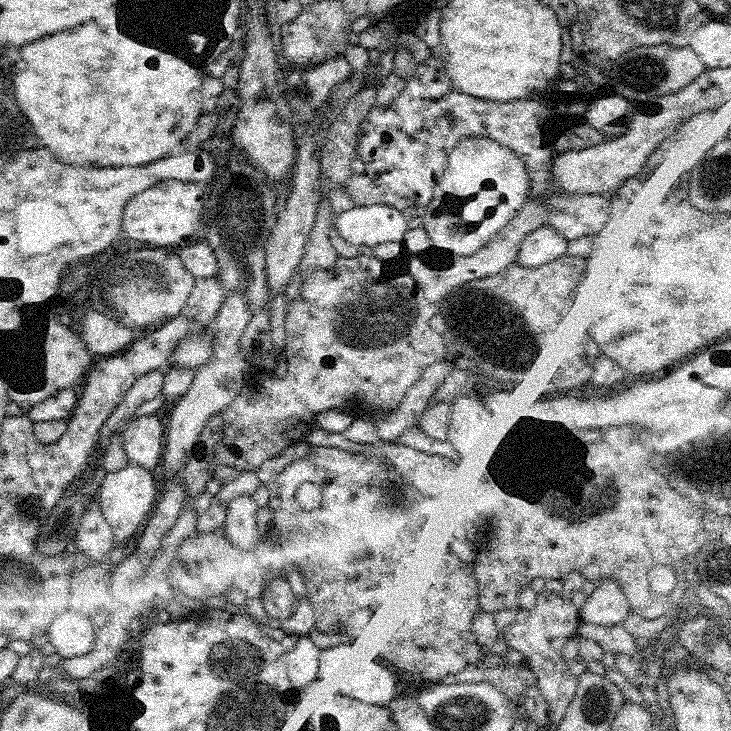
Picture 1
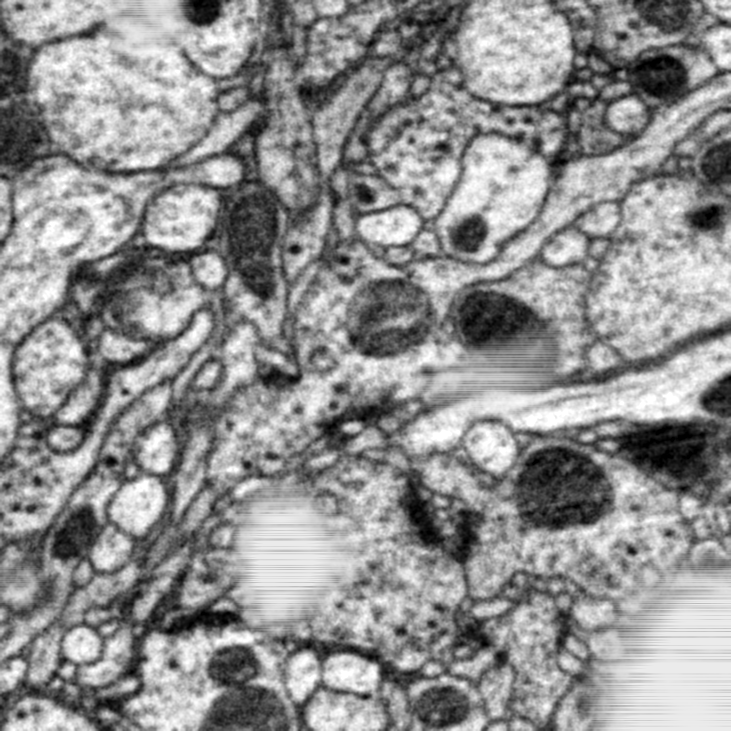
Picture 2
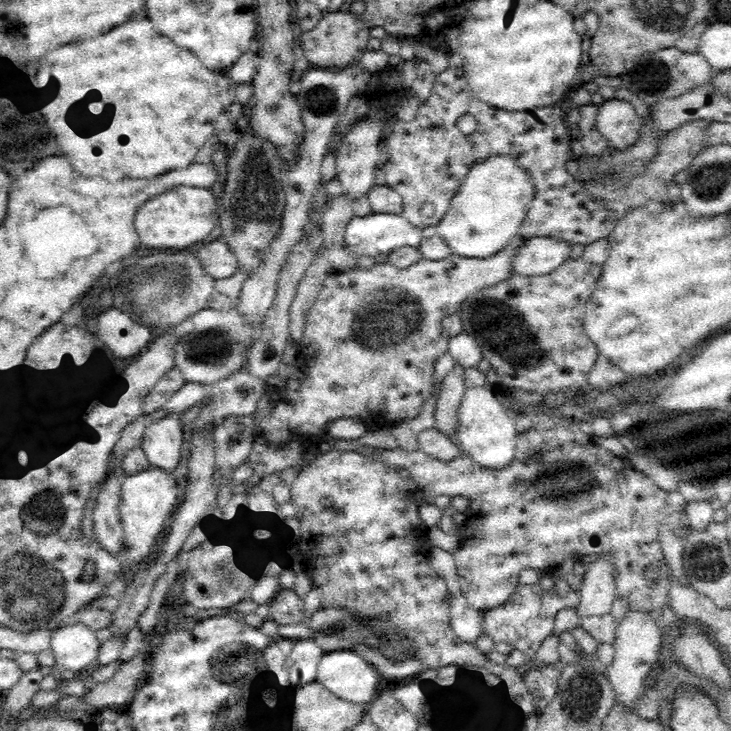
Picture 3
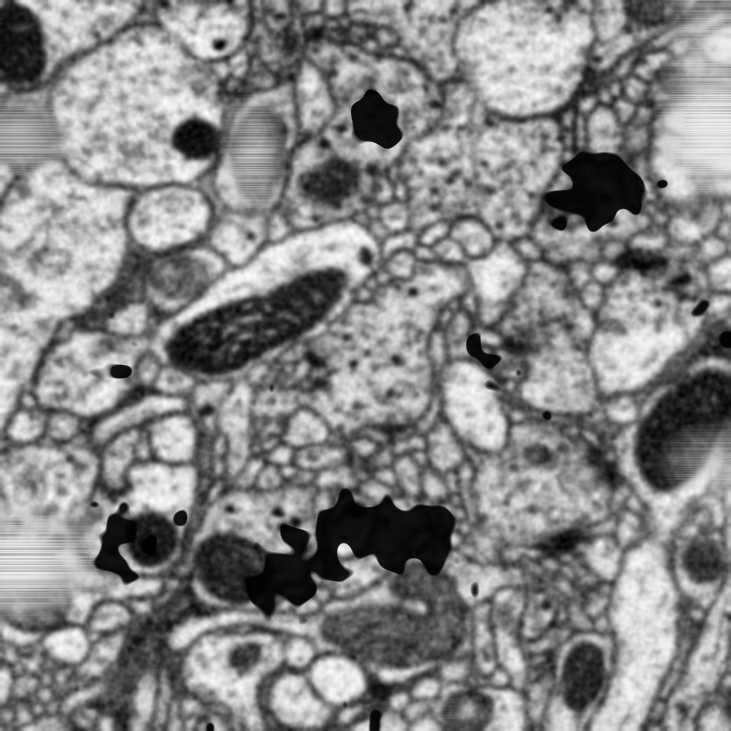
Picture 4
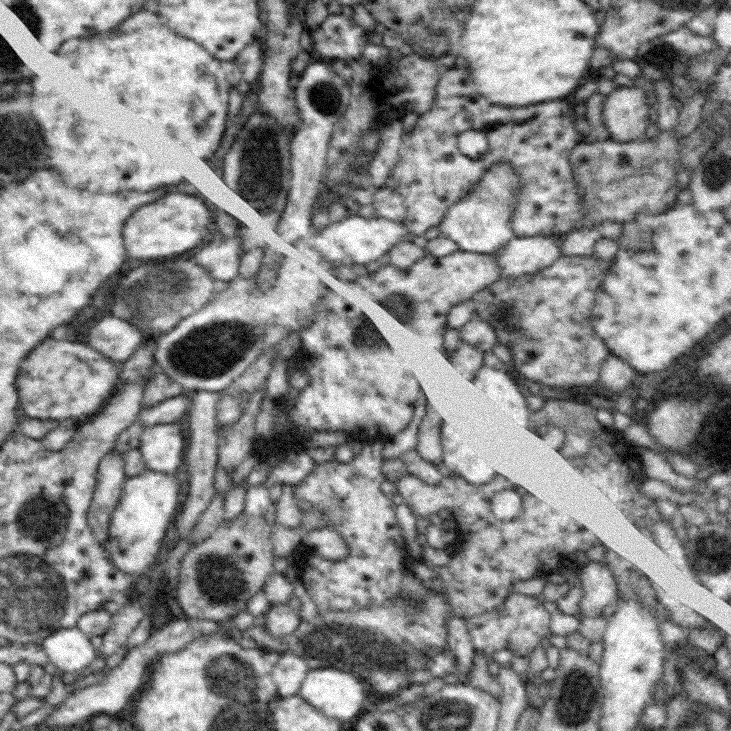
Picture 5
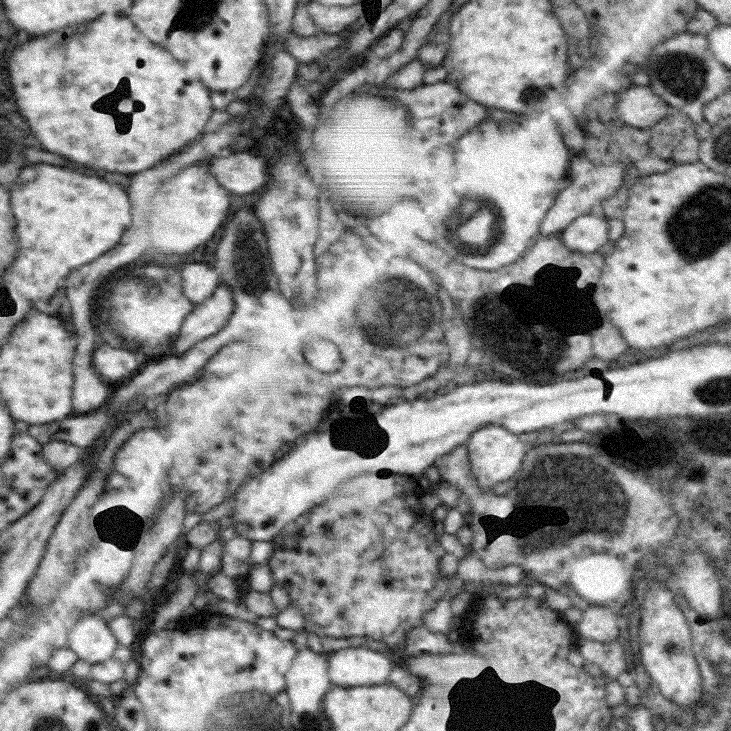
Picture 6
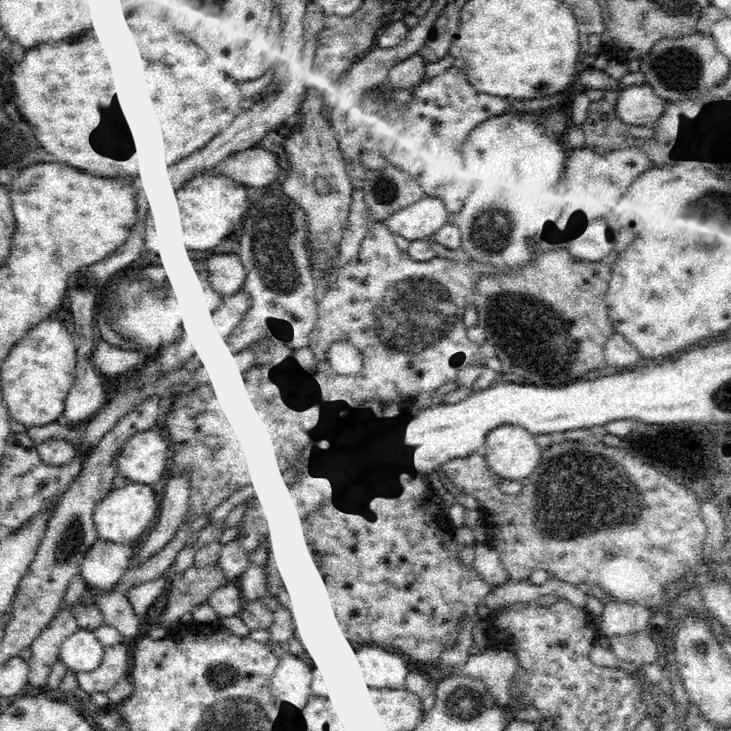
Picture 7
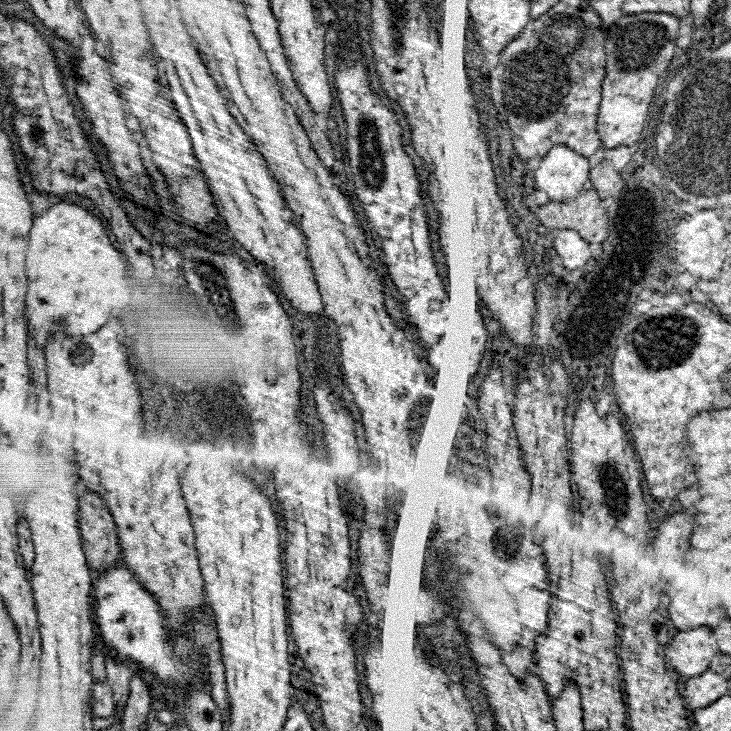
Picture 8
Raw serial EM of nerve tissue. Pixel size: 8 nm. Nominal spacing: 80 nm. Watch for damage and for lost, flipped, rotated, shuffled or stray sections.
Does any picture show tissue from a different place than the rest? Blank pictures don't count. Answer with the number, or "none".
8

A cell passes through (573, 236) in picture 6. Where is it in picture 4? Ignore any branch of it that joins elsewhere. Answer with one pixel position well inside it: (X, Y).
(495, 278)

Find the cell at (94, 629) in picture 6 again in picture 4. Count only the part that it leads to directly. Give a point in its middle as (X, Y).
(70, 646)

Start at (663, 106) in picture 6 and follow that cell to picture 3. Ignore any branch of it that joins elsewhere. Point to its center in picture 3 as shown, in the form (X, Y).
(618, 123)

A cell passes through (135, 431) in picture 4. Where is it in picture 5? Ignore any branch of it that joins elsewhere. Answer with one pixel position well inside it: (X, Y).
(112, 476)

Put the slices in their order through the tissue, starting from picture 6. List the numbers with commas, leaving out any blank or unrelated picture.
6, 7, 2, 1, 3, 5, 4

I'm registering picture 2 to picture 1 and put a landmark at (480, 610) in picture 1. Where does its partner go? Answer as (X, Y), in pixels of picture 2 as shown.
(463, 603)

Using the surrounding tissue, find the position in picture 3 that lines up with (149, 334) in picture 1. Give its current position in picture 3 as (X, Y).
(164, 340)

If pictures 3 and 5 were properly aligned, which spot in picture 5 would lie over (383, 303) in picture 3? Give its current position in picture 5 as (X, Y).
(387, 299)

